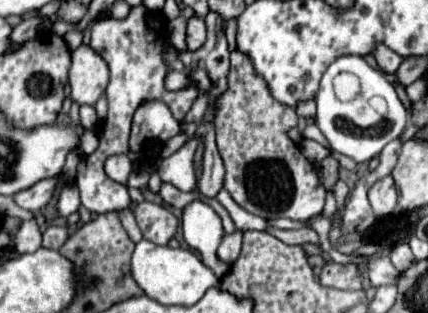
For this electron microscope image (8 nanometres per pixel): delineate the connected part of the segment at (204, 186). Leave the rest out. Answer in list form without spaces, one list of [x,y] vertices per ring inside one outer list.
[[[199,124],[197,138],[205,138],[205,154],[203,154],[203,176],[199,180],[199,190],[203,196],[207,198],[215,198],[219,194],[219,190],[223,188],[223,176],[225,176],[225,168],[223,168],[223,160],[219,156],[219,150],[215,146],[215,132],[213,132],[213,124]]]

